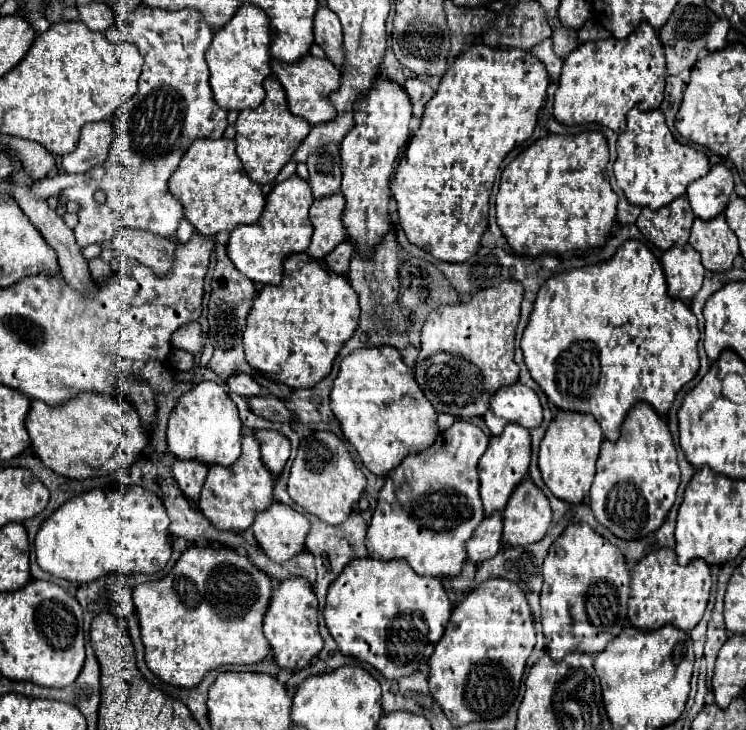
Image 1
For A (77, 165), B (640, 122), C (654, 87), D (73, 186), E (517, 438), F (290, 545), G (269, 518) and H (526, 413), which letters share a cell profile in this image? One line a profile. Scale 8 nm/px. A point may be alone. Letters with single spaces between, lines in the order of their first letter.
A
B
C
D
E
F G
H

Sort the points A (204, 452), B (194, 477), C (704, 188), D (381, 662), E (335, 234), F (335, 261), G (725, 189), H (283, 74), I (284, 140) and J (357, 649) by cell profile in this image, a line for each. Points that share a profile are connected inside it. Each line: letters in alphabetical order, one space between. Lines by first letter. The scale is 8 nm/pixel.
A
B
C G
D J
E
F
H
I

